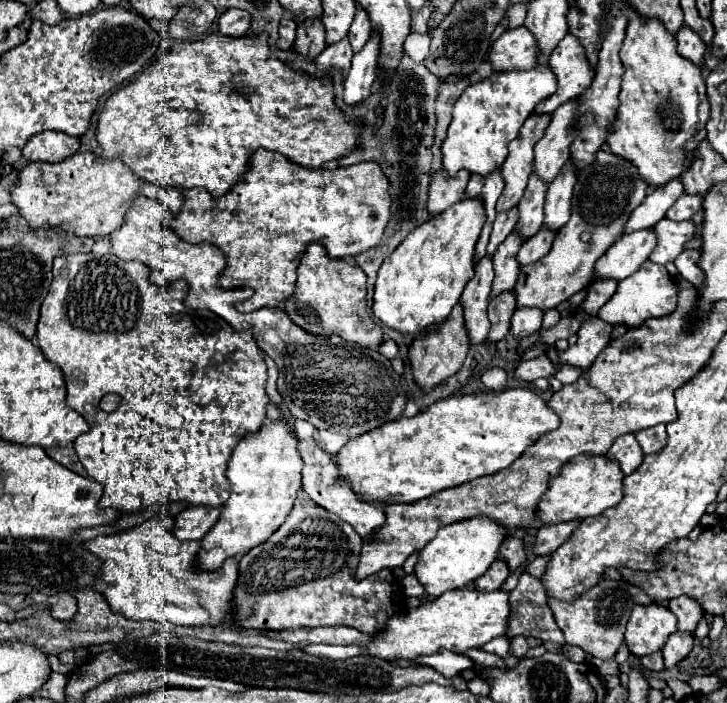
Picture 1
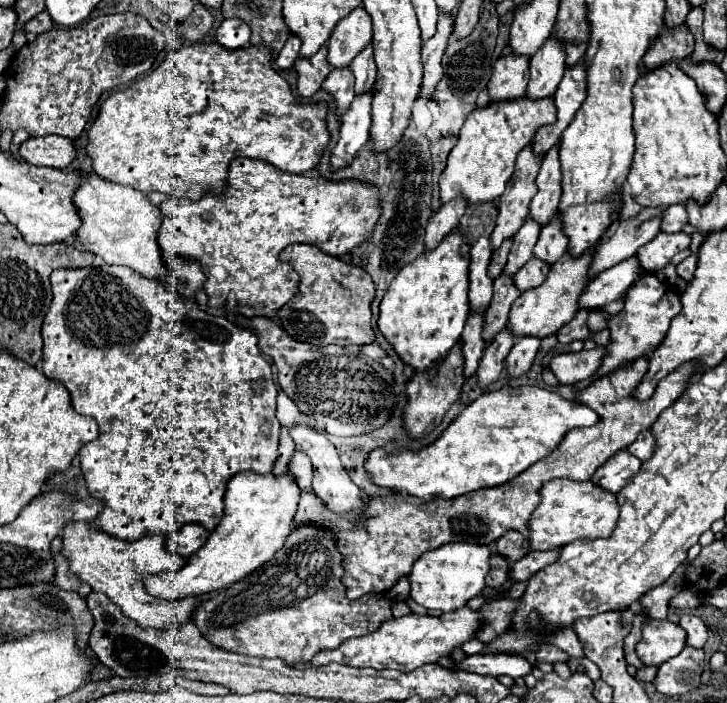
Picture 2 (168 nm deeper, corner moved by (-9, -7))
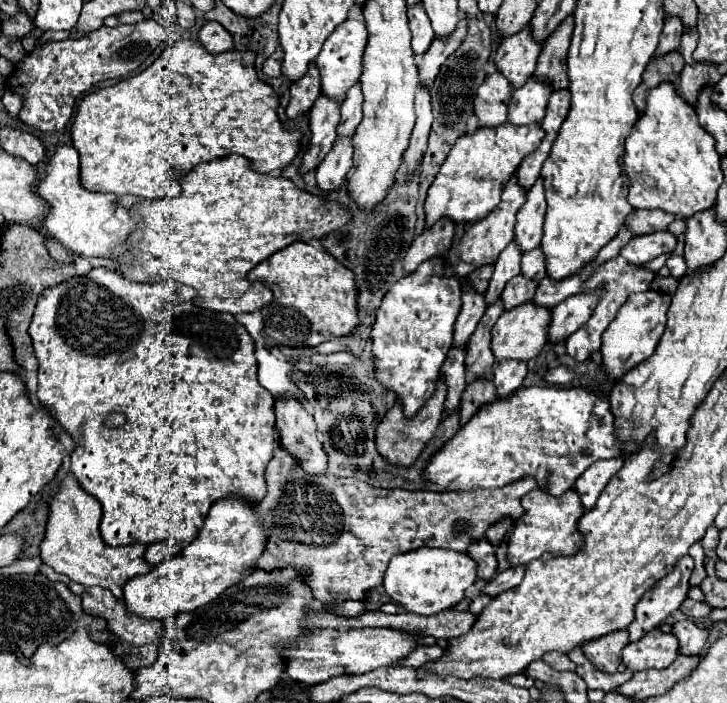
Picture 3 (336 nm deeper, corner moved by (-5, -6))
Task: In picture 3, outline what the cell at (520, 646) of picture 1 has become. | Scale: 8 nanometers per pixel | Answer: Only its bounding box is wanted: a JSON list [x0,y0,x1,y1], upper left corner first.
[543,652,575,670]

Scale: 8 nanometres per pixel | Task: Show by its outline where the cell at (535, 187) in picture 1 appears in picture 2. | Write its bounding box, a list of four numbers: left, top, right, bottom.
[505,219,541,275]

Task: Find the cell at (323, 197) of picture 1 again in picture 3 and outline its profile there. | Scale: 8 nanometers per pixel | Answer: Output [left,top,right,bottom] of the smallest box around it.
[113,156,351,314]

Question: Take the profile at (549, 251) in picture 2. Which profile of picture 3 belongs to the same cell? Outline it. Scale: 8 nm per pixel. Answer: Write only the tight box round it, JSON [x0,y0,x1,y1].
[521,248,545,282]

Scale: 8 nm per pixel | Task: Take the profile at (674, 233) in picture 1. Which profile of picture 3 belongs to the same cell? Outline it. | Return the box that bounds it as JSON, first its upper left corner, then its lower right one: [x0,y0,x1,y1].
[619,232,677,264]

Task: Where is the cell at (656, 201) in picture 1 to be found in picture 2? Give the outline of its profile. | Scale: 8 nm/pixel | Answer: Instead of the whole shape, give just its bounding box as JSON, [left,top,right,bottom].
[593,207,665,277]

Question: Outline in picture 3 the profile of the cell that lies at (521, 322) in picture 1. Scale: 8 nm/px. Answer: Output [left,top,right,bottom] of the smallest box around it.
[493,362,527,398]

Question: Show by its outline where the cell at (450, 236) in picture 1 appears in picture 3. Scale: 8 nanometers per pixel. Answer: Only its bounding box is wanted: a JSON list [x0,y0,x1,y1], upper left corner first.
[371,258,485,418]

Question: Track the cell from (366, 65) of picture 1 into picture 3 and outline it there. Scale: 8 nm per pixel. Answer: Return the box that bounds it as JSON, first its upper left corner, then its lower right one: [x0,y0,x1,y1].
[315,138,353,192]

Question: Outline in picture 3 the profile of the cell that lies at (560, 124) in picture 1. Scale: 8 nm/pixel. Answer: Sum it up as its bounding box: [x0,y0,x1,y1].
[513,178,545,252]

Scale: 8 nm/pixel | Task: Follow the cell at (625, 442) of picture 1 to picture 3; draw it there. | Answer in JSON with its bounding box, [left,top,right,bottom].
[575,458,623,510]

